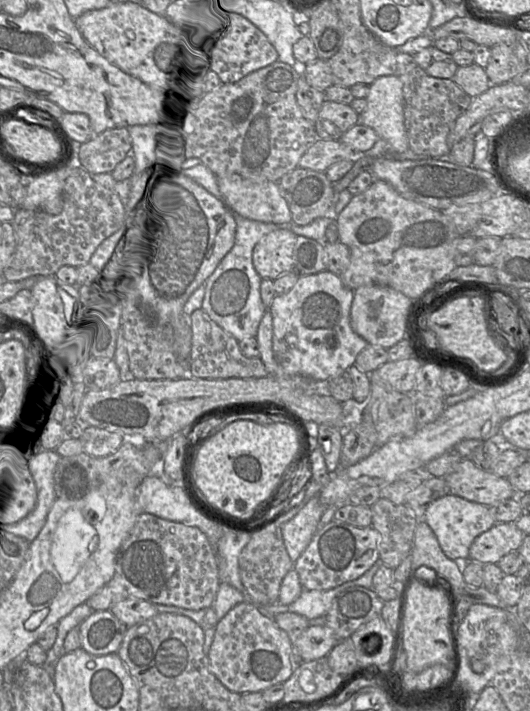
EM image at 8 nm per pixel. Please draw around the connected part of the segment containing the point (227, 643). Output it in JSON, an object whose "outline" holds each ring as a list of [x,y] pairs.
{"outline":[[[250,600],[235,605],[217,622],[207,657],[210,671],[228,690],[240,695],[284,683],[294,671],[287,633],[277,626],[273,616],[267,616]]]}

